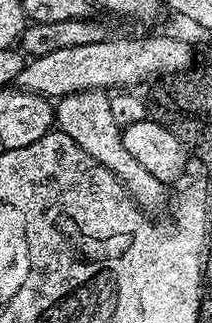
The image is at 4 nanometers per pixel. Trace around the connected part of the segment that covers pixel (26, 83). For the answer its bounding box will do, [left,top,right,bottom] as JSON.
[16,36,189,100]

